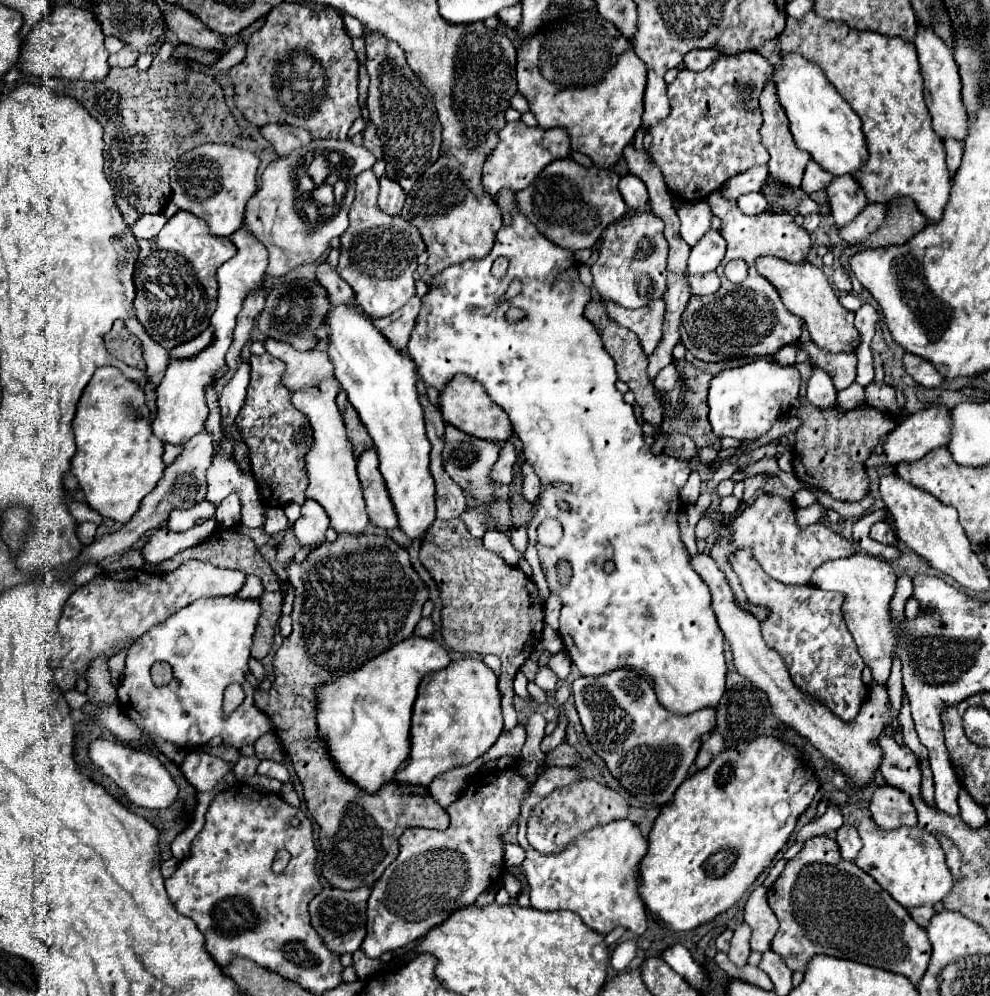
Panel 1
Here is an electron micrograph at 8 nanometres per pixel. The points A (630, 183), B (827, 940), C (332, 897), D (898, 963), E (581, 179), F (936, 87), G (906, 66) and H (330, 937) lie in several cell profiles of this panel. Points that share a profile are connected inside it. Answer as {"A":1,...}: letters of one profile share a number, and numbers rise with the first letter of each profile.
{"A":1,"B":2,"C":3,"D":2,"E":4,"F":5,"G":6,"H":3}

